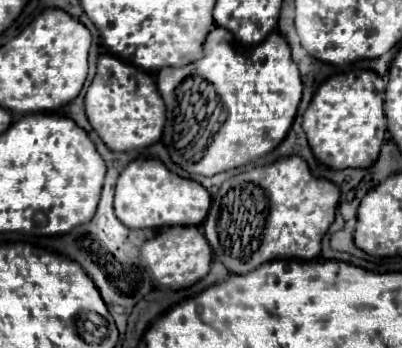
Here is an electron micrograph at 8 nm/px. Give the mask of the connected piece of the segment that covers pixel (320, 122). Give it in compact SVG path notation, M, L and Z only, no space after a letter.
M362 71L360 75L336 75L324 81L304 111L302 121L302 129L314 157L332 169L370 167L378 159L380 145L386 135L382 97L384 81L374 71Z

